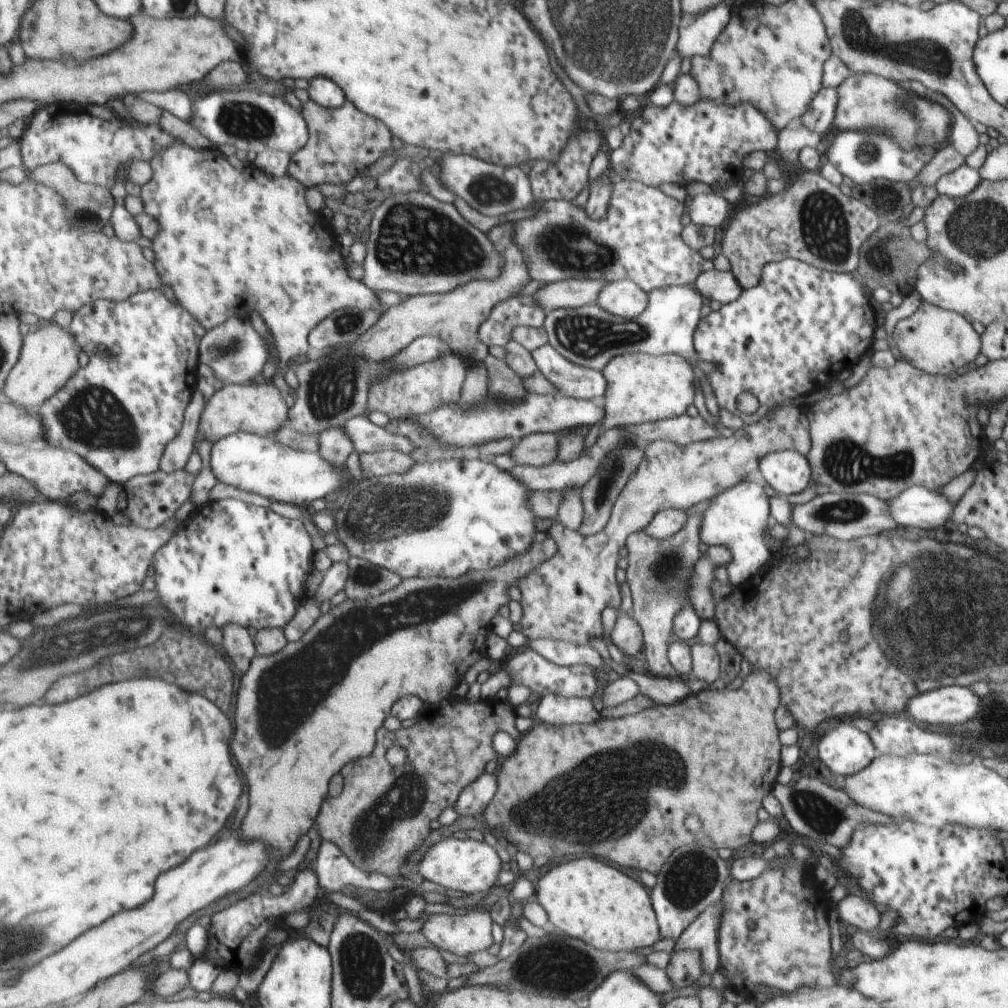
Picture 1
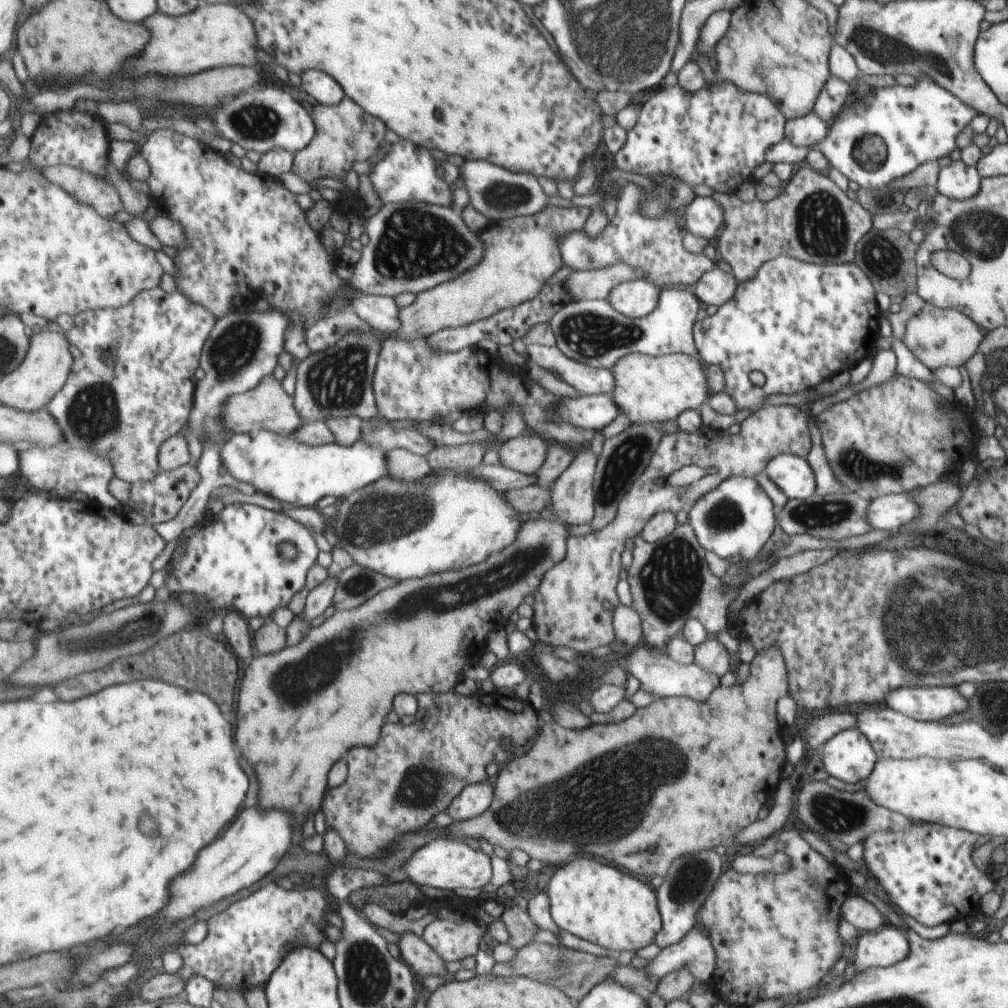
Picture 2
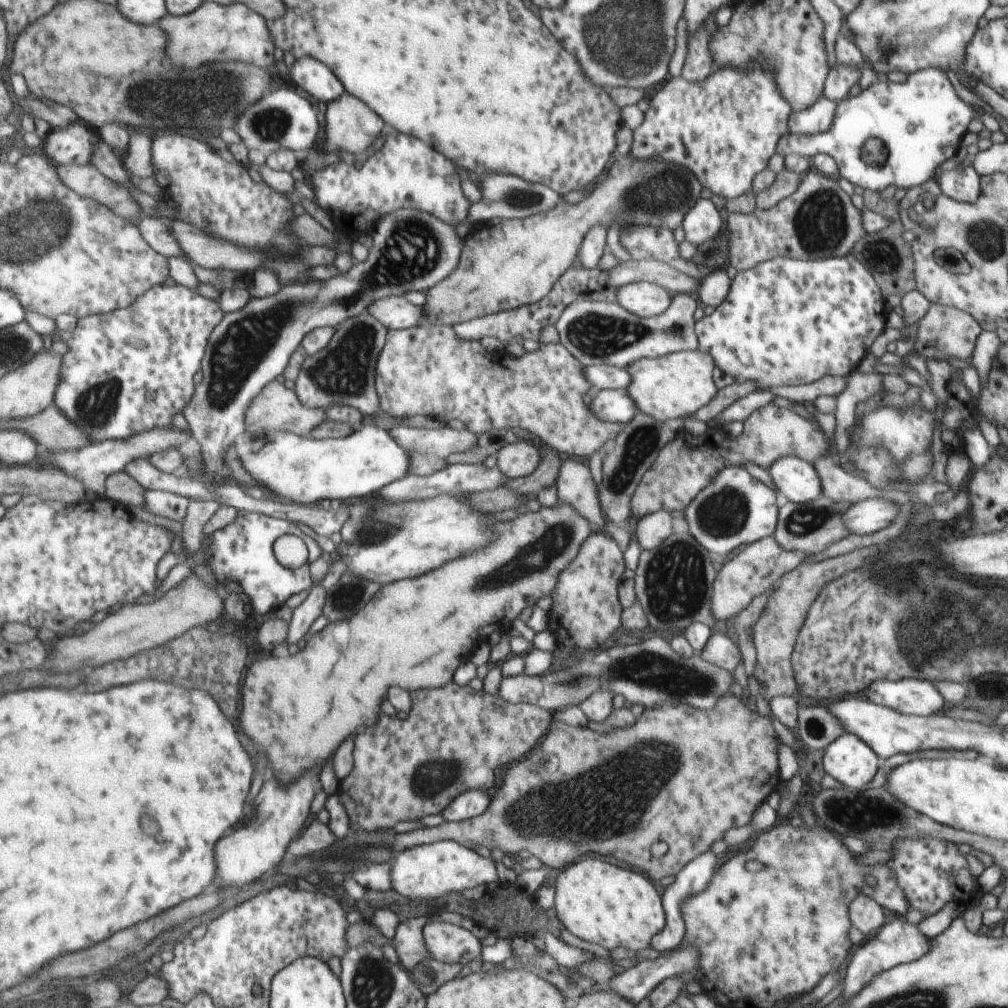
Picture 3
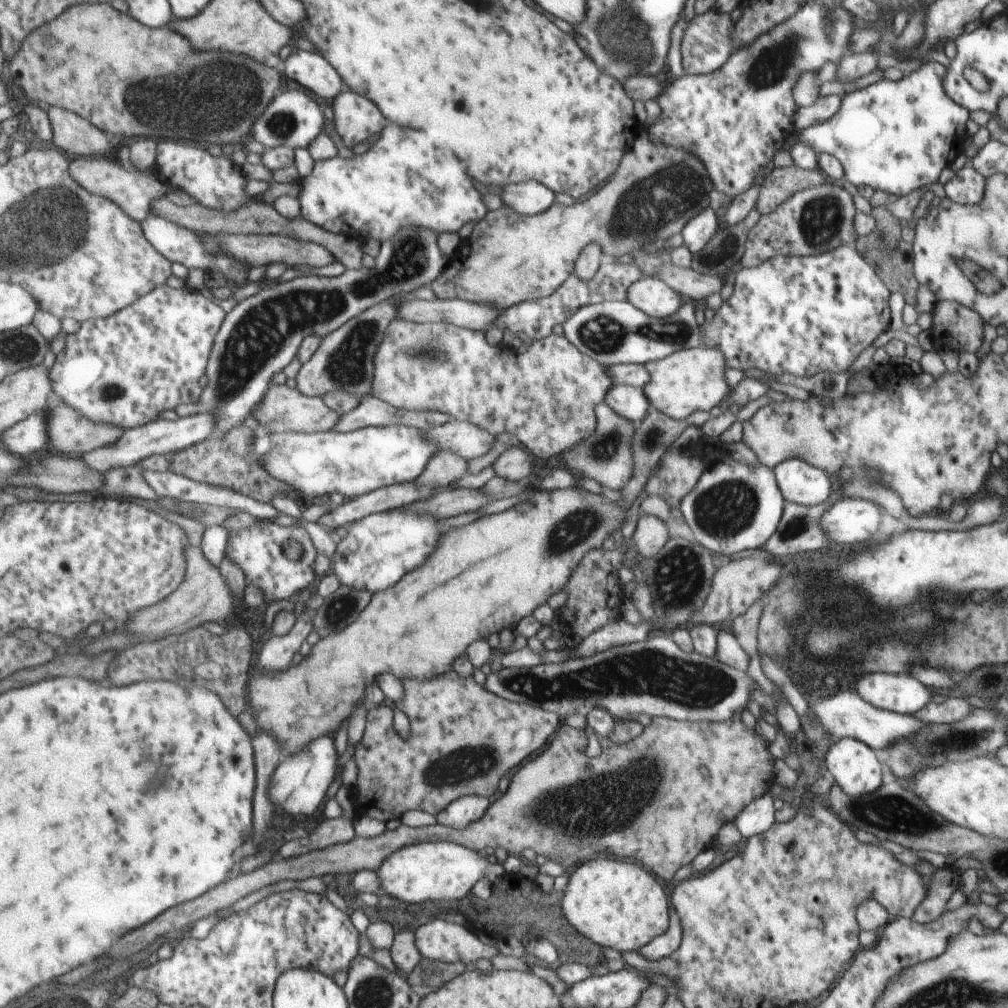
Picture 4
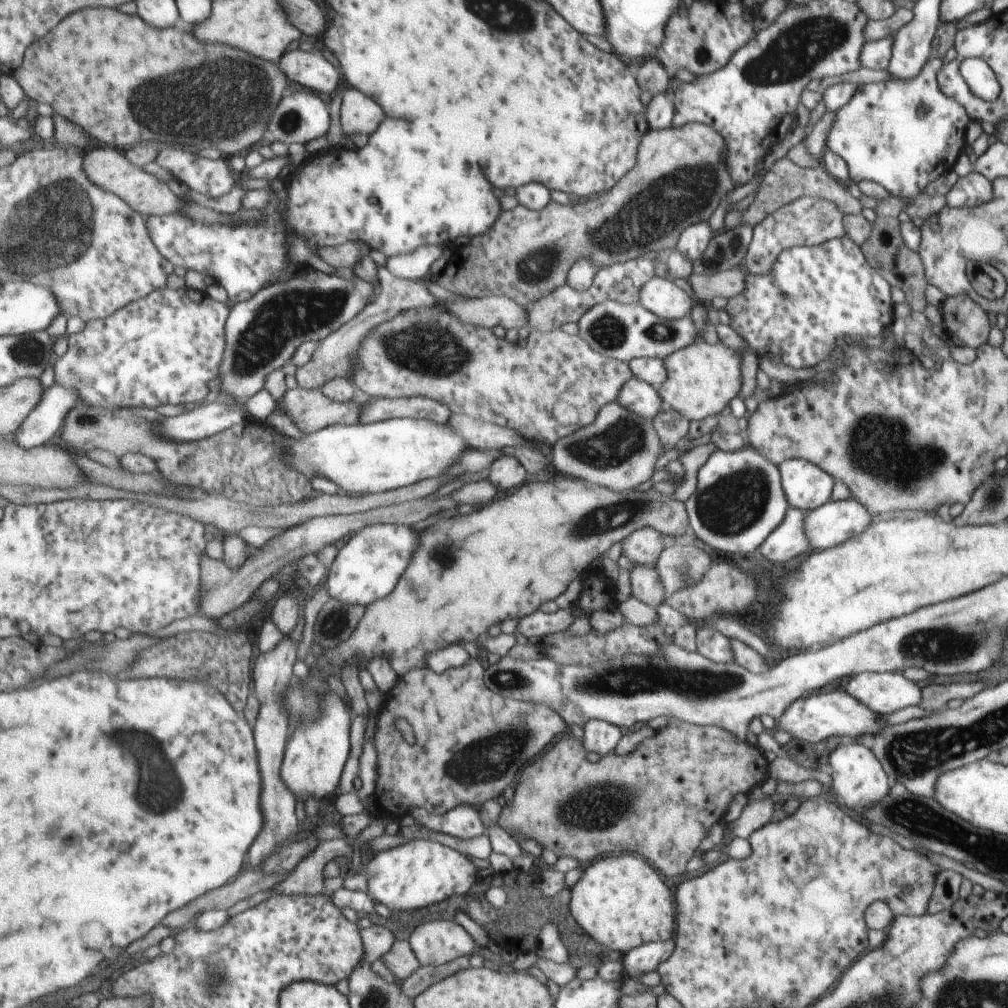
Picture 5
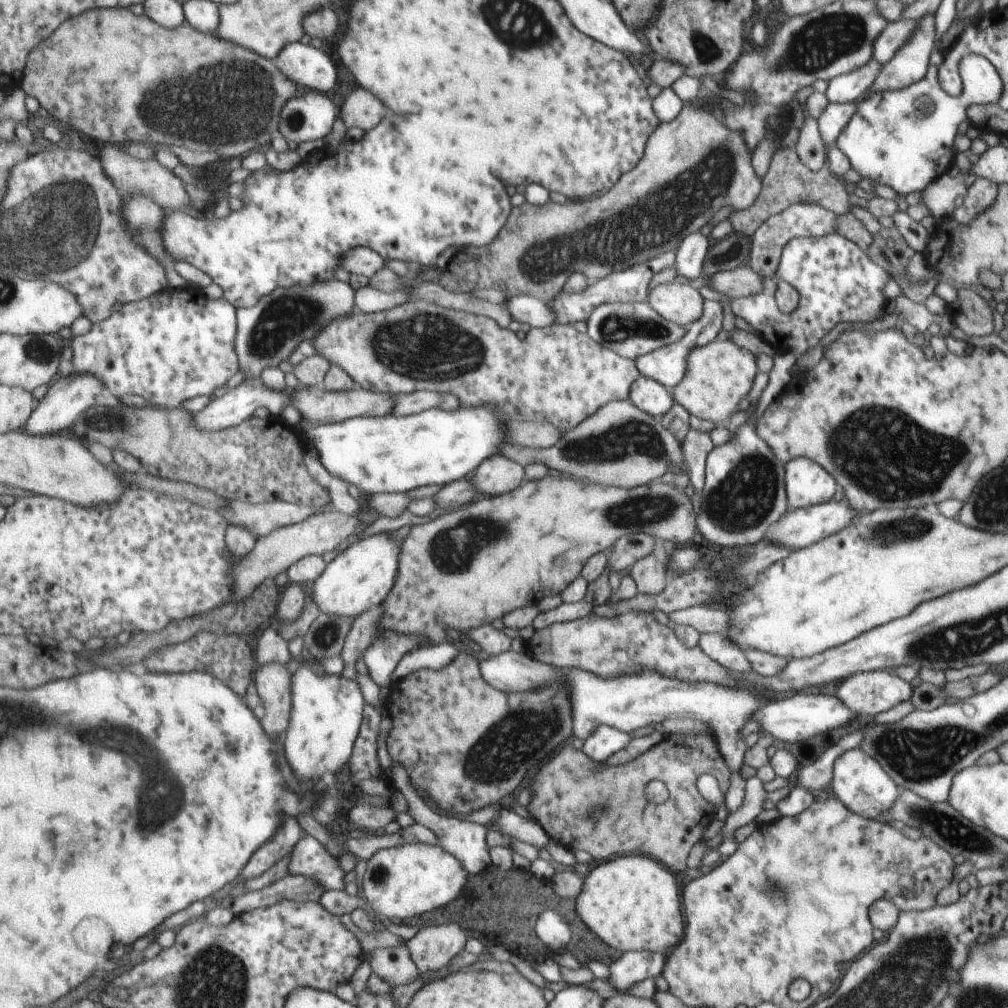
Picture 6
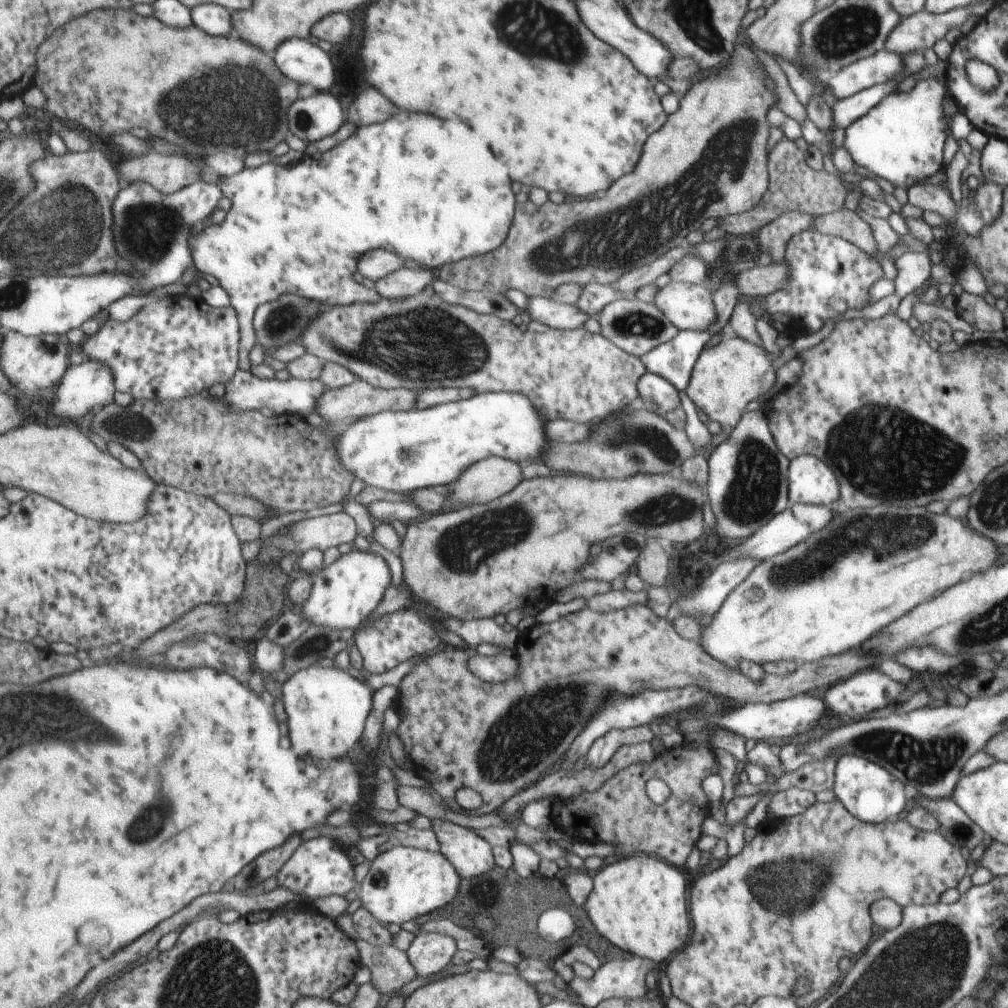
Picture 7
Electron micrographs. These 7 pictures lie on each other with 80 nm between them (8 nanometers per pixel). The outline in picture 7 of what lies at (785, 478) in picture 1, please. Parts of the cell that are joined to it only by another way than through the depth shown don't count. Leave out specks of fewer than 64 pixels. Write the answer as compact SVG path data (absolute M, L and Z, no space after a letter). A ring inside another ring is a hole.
M805 454L789 461L786 482L788 505L830 507L840 498L839 480L817 456Z

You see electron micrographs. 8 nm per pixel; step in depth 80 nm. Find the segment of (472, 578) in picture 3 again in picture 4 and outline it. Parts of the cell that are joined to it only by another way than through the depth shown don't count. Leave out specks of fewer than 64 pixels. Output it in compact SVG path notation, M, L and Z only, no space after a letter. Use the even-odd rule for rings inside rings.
M571 486L538 488L529 492L531 494L529 500L510 509L486 515L467 526L451 528L423 567L405 575L386 591L378 592L351 626L320 637L300 663L282 671L253 671L248 682L248 700L252 716L257 716L254 718L259 726L257 730L265 728L265 732L281 742L281 748L289 756L295 756L313 740L329 736L329 732L337 734L343 722L348 721L355 708L365 700L367 688L375 684L379 674L393 672L401 680L431 680L447 672L459 656L466 654L469 644L475 640L485 641L486 636L504 628L512 629L552 594L561 591L585 553L601 547L603 538L613 528L620 529L623 516L629 510L617 507L616 501L595 492Z

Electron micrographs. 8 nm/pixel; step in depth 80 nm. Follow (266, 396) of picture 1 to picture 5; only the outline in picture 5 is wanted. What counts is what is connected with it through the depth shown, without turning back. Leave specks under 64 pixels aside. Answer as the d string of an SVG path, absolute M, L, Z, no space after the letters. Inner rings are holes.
M297 386L285 390L275 410L308 435L333 425L354 425L365 405L332 401L322 390L312 391Z

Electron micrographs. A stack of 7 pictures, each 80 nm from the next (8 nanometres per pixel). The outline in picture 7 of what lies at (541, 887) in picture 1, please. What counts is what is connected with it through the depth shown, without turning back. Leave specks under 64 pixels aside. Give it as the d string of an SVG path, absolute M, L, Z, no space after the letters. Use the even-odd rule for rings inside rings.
M634 853L631 858L602 865L591 873L591 892L583 908L597 933L620 950L661 967L661 960L671 956L671 948L681 948L687 934L685 878L675 866L657 856Z

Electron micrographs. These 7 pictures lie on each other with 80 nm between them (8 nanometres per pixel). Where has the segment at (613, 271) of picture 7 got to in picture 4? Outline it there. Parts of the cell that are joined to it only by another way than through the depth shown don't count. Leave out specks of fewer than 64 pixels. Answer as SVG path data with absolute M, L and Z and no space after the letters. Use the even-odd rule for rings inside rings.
M641 135L633 143L631 153L620 158L616 171L589 198L571 206L554 202L547 210L534 215L518 215L505 207L487 212L487 216L471 228L467 240L459 242L445 272L431 284L431 289L442 301L459 299L479 303L483 300L497 311L516 307L525 301L541 300L552 295L571 276L580 252L589 243L597 243L601 247L602 260L614 260L615 256L640 249L649 241L663 242L681 232L685 223L698 215L701 209L709 207L706 193L712 189L714 187L696 157L673 147L653 145L651 140Z

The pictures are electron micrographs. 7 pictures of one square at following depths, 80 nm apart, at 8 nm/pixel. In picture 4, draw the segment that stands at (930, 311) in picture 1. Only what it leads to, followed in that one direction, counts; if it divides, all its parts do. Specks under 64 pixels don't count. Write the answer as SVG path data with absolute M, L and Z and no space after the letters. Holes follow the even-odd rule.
M937 301L930 314L928 332L934 351L946 346L955 354L974 353L979 348L984 324L976 312L951 301Z

